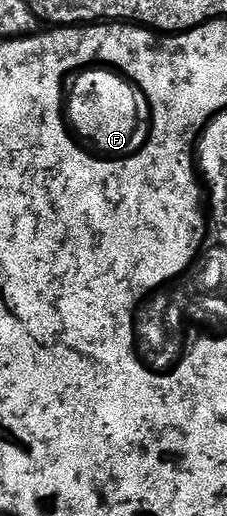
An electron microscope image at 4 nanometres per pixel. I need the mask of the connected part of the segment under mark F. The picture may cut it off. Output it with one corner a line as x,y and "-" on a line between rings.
76,72
66,74
63,82
59,82
59,122
63,122
63,135
91,162
131,162
131,158
139,158
155,142
155,102
151,102
151,94
143,90
143,84
126,80
103,82
99,74
102,73

